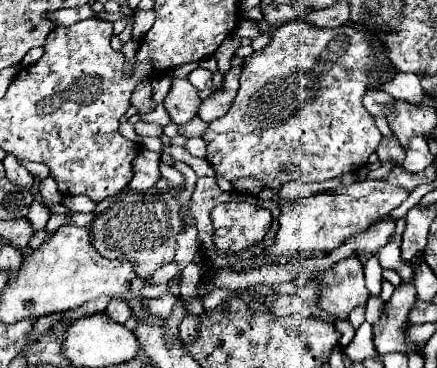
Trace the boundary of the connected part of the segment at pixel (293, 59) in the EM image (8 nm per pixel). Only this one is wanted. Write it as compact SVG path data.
M292 20L274 28L270 36L270 46L244 60L240 90L232 108L222 118L212 120L202 134L208 144L206 160L212 164L216 178L256 178L264 190L278 192L290 180L322 182L366 166L382 134L362 106L364 92L372 88L370 72L380 66L364 32L358 28L314 28L302 20Z

